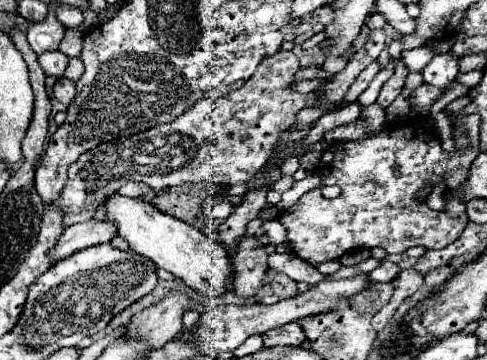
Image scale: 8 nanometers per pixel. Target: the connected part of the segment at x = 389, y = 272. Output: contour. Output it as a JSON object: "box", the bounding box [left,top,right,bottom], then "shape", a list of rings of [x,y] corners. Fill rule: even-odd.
{"box":[368,260,400,282],"shape":[[[382,260],[378,268],[374,268],[370,274],[368,274],[368,280],[370,282],[390,282],[396,274],[400,272],[400,268],[388,260]]]}

